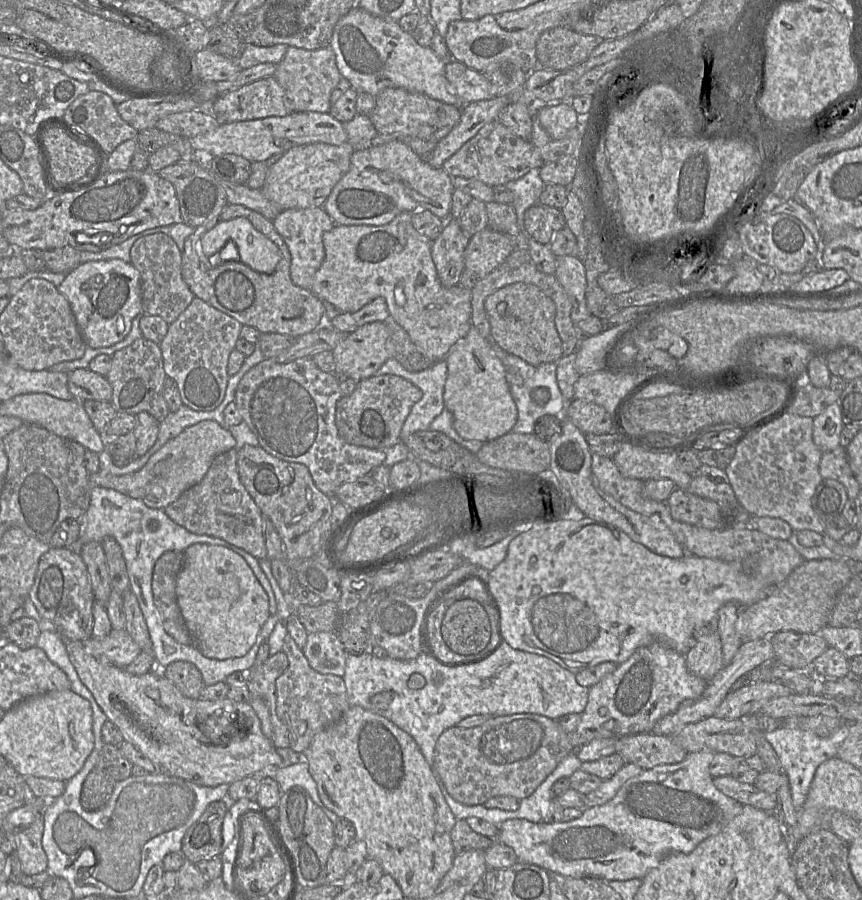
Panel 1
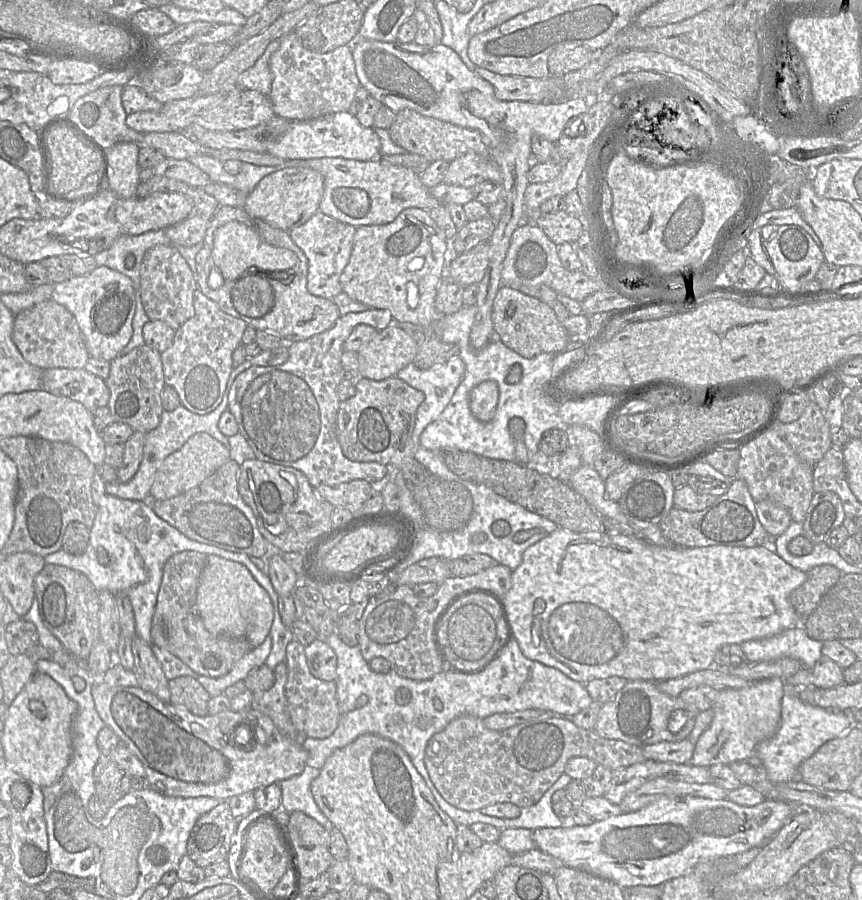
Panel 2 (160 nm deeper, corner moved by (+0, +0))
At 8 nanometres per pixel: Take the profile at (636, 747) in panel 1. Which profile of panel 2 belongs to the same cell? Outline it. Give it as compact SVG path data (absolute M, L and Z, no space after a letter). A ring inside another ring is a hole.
M461 715L432 736L424 763L435 788L449 804L480 811L496 803L512 803L520 808L534 805L573 757L586 757L612 771L646 761L641 747L602 738L593 730L577 727L567 717L537 718L495 731L486 728L483 719Z

